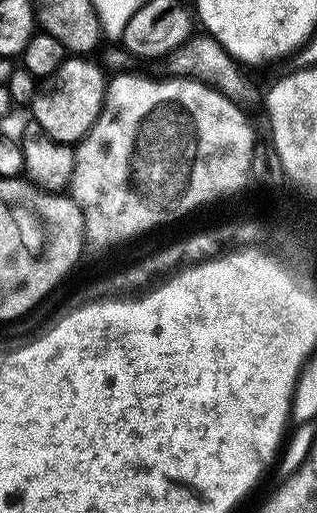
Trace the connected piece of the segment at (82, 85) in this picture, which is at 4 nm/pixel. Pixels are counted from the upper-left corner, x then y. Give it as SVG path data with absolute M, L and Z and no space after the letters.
M85 55L66 56L64 63L51 76L44 78L37 86L31 102L32 120L43 127L51 139L73 145L84 139L91 127L99 119L101 109L105 106L105 86L107 73Z

